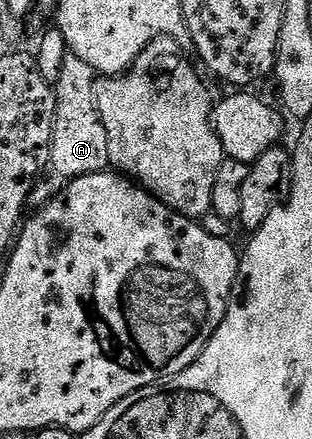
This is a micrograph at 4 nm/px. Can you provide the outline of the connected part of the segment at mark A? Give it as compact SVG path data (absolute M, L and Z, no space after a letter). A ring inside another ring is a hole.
M68 53L65 65L61 65L61 73L53 83L55 128L51 142L50 166L53 171L55 167L56 173L64 175L64 180L67 181L105 171L109 167L109 141L95 104L96 78L97 72L89 65L85 65L81 57Z

